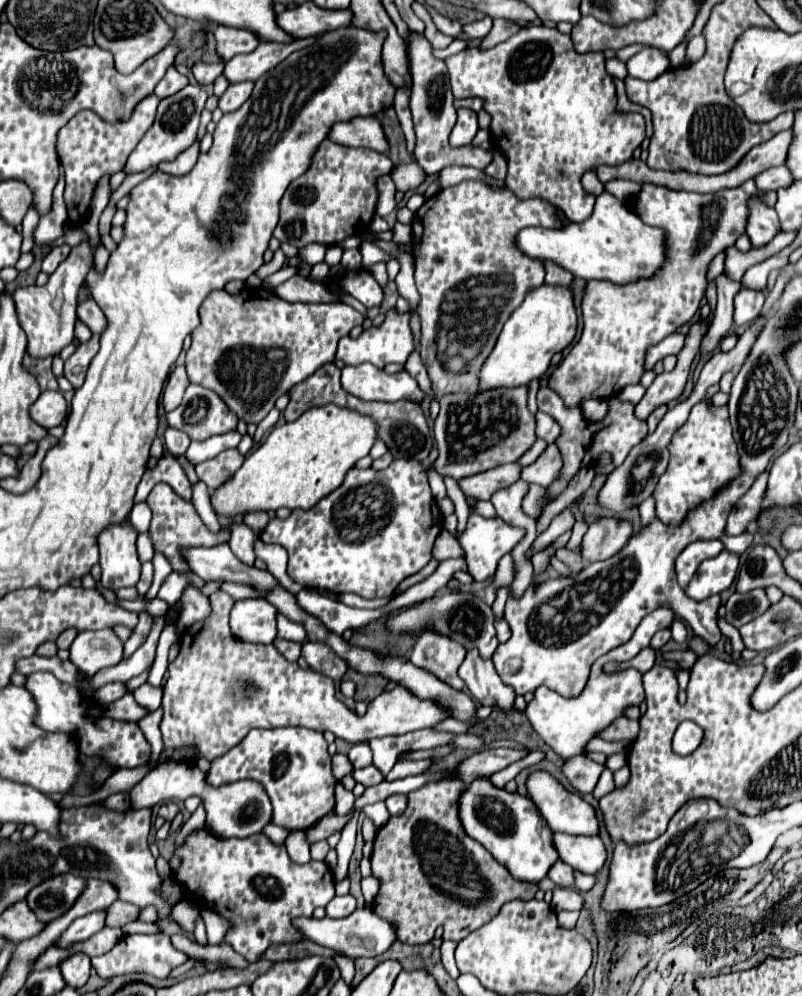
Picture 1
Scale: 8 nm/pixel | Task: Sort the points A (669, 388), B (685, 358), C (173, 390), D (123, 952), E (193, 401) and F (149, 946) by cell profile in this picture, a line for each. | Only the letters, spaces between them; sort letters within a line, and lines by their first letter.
A B
C
D F
E

